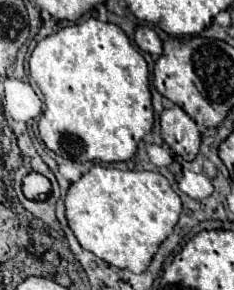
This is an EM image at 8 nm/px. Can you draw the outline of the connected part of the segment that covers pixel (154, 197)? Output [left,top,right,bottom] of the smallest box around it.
[66,165,182,273]

